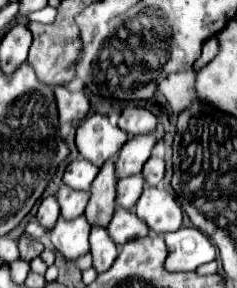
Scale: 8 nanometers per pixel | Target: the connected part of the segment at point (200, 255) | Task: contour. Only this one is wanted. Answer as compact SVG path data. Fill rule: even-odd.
M180 228L164 234L164 242L168 248L164 266L168 272L192 272L216 258L214 244L196 228Z

